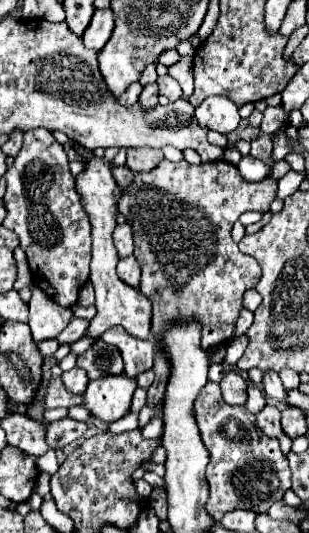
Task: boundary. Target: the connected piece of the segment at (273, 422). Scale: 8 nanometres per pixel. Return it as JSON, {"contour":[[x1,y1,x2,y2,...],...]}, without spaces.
{"contour":[[264,406,258,414,256,414,256,426,272,436,272,438,278,438,280,440,280,446,282,446,282,452,288,454,290,452,290,446,292,446,292,440,282,432,280,428,280,410,274,408,274,406]]}

